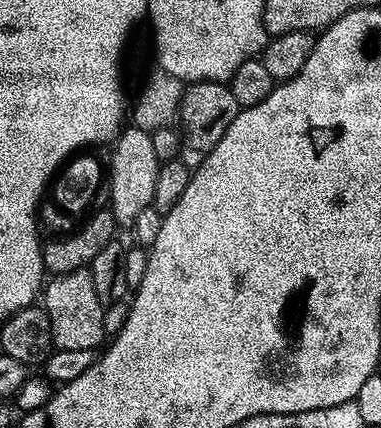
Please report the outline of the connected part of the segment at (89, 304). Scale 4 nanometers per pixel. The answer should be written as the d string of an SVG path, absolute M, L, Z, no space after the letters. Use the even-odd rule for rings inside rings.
M87 269L52 276L42 290L41 308L47 314L47 320L51 322L51 340L56 350L71 348L98 350L104 344L105 307L101 299L97 299L97 291L93 287L93 279Z

